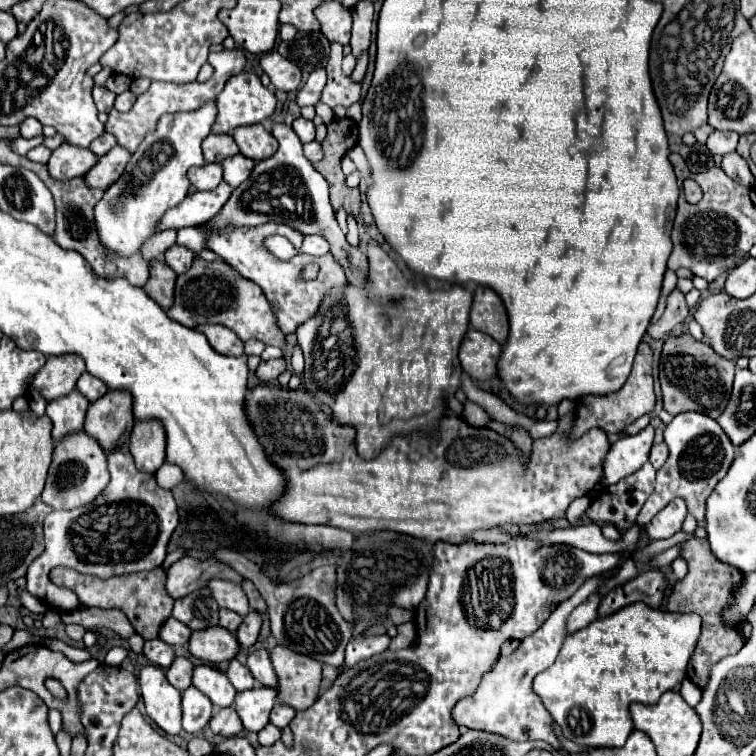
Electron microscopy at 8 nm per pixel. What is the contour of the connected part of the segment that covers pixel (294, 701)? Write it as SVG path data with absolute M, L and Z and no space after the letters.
M283 645L271 649L271 663L279 679L277 701L293 707L295 711L309 709L319 693L321 663L293 653Z

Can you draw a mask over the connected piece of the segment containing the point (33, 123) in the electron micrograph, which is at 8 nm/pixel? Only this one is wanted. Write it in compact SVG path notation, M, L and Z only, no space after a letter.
M25 119L23 123L21 123L21 135L25 137L25 139L33 139L33 137L37 137L37 135L43 135L43 125L37 121L37 119Z

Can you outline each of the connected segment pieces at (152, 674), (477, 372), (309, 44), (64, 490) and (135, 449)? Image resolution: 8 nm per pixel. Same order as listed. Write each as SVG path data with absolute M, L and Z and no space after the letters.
M145 665L139 673L141 697L147 715L167 733L179 735L181 729L181 693L167 681L157 665Z
M469 329L459 349L459 361L473 381L489 381L497 377L501 351L501 345L493 341L493 337Z
M319 31L315 33L297 33L293 41L283 41L277 47L279 55L299 65L301 71L313 71L325 67L329 61L329 41Z
M83 431L77 433L77 437L65 437L65 441L61 441L61 445L55 447L47 475L47 485L41 493L41 499L55 511L69 511L91 503L107 487L107 483L109 471L105 451L97 445L97 441L93 441L93 437L89 437Z
M157 419L135 421L129 437L129 451L137 469L155 473L165 461L165 429Z

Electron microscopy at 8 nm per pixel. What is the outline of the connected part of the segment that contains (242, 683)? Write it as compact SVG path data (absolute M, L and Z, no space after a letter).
M233 659L233 661L229 663L229 669L227 669L225 675L227 675L227 679L233 683L233 687L235 687L237 691L245 691L245 689L251 689L251 687L257 685L255 679L251 677L249 669L247 669L245 665L241 665L237 659Z

